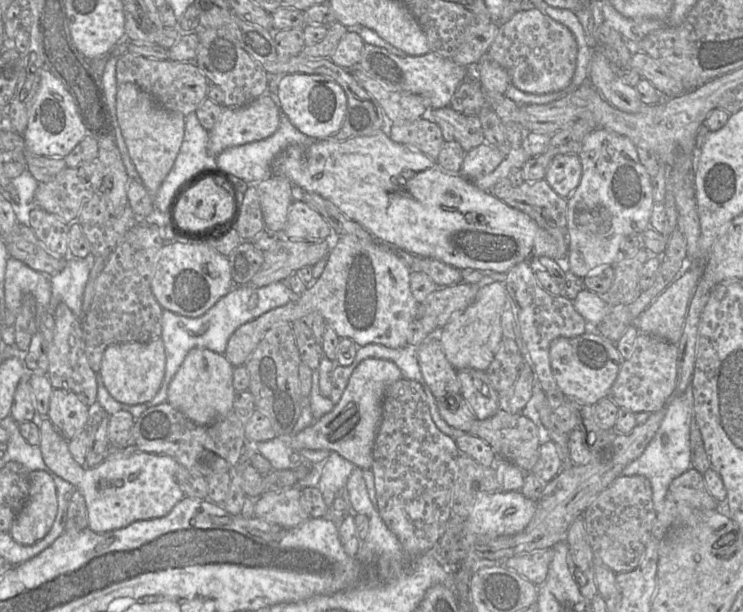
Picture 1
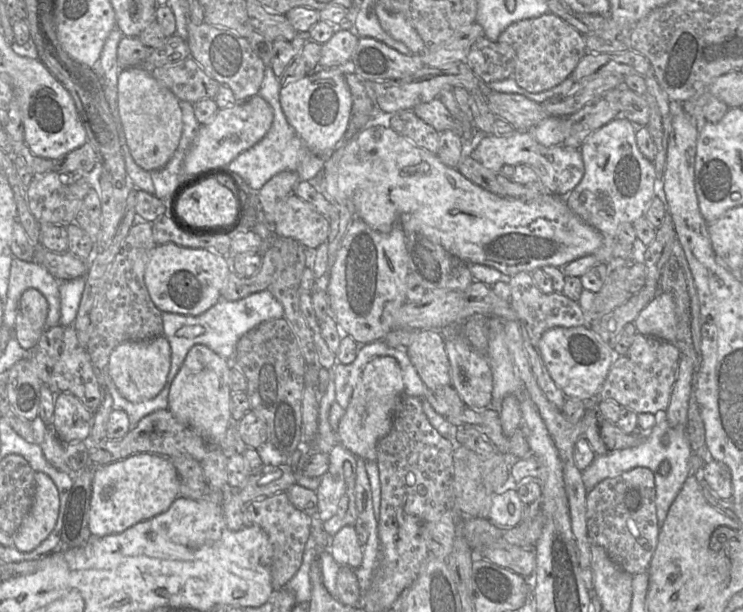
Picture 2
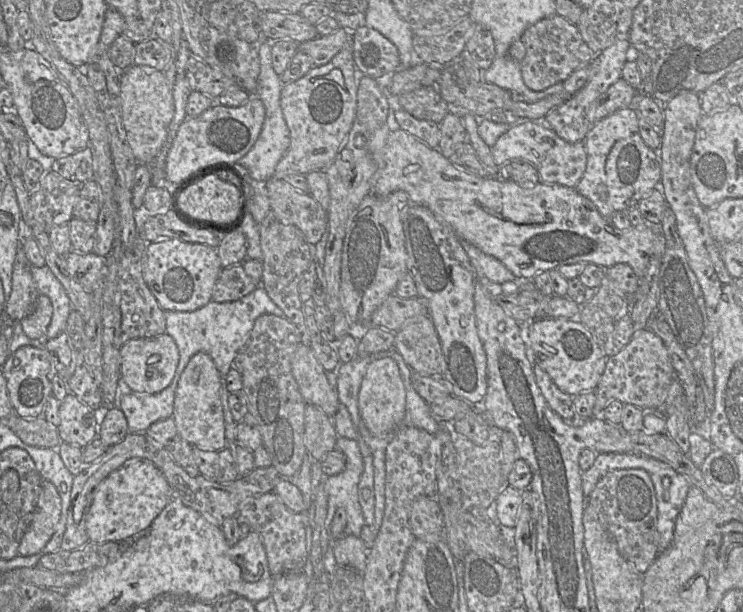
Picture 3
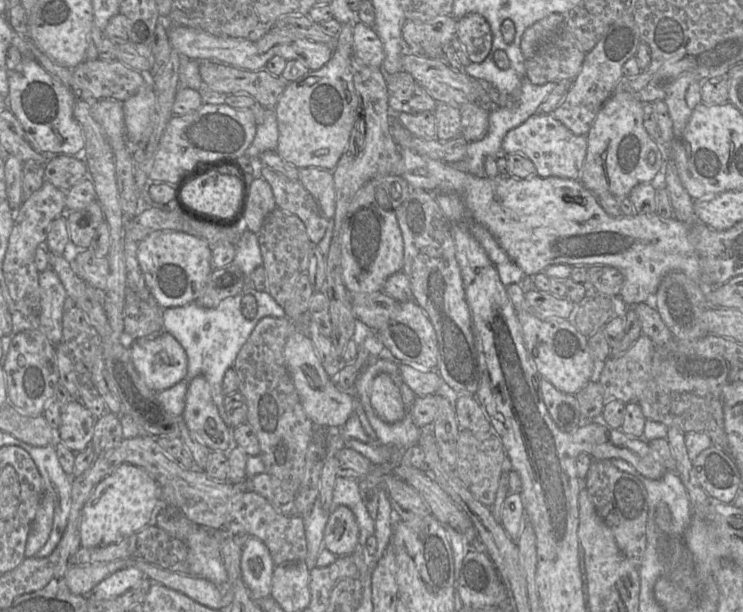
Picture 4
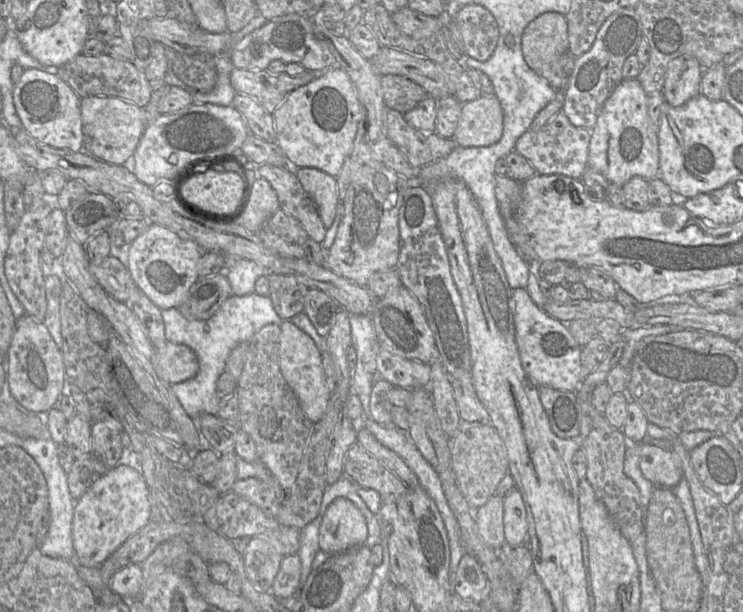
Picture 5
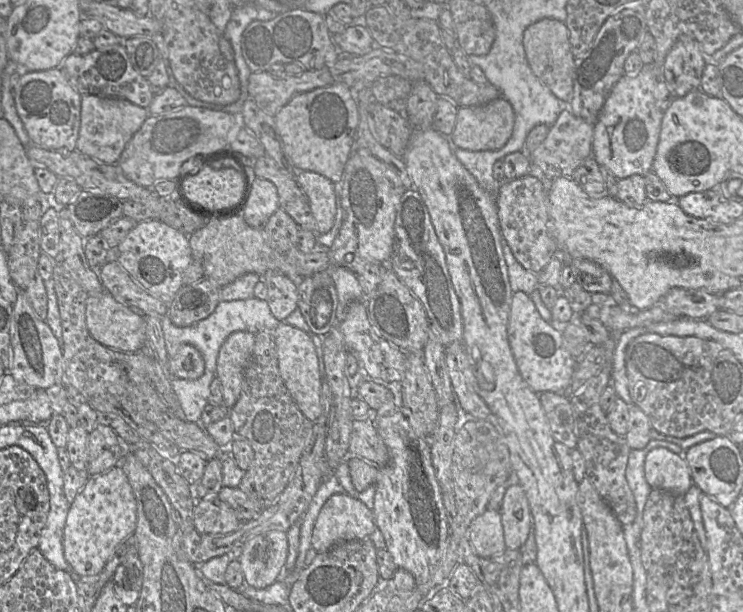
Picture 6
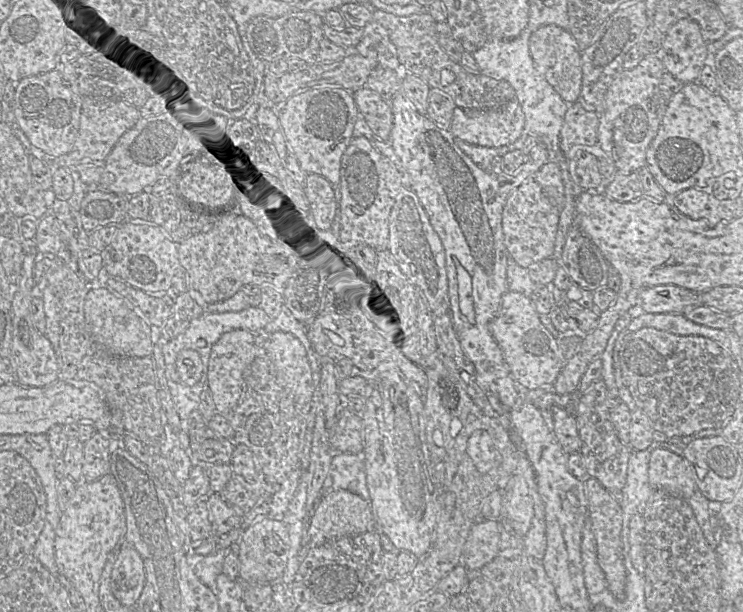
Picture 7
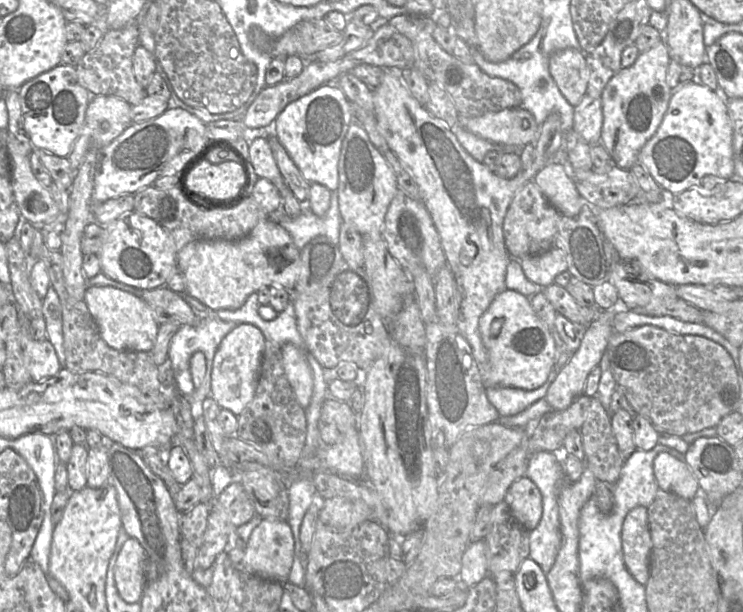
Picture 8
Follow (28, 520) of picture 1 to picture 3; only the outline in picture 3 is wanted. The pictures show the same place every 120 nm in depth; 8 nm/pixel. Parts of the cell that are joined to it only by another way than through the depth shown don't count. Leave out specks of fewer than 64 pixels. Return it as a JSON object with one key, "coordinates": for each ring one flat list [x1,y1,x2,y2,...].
{"coordinates":[[42,479,41,493,32,522,23,536,18,554,31,556,40,552,53,536,61,515,61,498,57,488]]}

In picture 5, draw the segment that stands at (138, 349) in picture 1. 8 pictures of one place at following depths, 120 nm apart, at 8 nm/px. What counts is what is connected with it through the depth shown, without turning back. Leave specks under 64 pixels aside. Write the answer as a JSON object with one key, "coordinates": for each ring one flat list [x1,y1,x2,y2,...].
{"coordinates":[[166,341,155,348,153,367,158,377,168,383,181,383,196,376,199,363,195,352,184,344]]}

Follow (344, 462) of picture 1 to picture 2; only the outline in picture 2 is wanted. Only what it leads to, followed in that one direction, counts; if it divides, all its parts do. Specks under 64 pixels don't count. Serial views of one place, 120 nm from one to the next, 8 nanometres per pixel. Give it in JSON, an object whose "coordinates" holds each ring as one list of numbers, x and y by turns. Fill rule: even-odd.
{"coordinates":[[339,441,332,448,329,453,329,466,328,470,321,477,320,485,316,490,316,494,318,497,318,512,317,518,321,522,325,522,330,519,332,516,337,514,337,505,342,496,348,497,348,508,345,512,345,517,342,520,342,525,351,525,355,526,355,522,359,516,359,513,356,508,356,500,355,500,355,477,356,477,356,456,347,448,345,448],[349,461,351,463,353,474,350,478,345,478,343,464,344,462]]}

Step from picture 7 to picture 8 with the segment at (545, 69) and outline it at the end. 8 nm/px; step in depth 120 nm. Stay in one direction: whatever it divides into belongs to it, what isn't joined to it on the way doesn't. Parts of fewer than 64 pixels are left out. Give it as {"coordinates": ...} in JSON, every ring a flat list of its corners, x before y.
{"coordinates":[[574,48,554,52,549,58,549,73,565,99,577,106,586,95,589,80,585,53]]}

